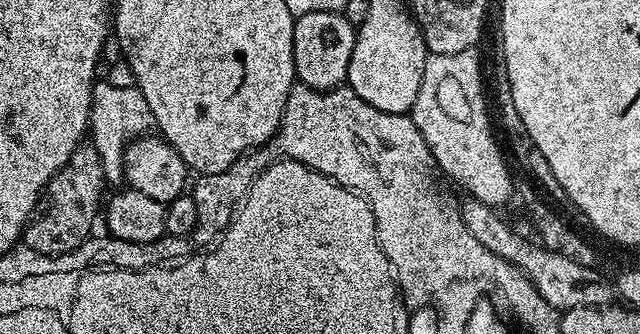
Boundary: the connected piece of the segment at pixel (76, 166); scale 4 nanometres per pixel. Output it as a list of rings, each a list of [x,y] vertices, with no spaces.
[[[81,144],[70,160],[48,181],[38,203],[38,209],[28,219],[22,235],[23,245],[46,256],[58,256],[82,245],[93,233],[92,221],[97,221],[102,206],[100,193],[106,189],[102,160],[90,144]]]

